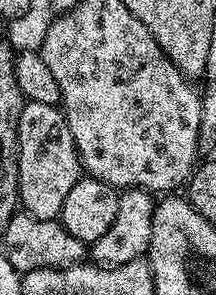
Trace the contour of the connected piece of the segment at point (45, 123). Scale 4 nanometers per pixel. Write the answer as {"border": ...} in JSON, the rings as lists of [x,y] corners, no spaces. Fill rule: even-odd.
{"border":[[[28,101],[18,123],[18,147],[20,148],[18,183],[23,212],[34,215],[37,221],[57,220],[62,211],[62,203],[66,203],[66,195],[70,195],[74,183],[78,183],[82,176],[80,156],[74,147],[74,135],[70,135],[70,127],[66,123],[63,112],[54,105]]]}

